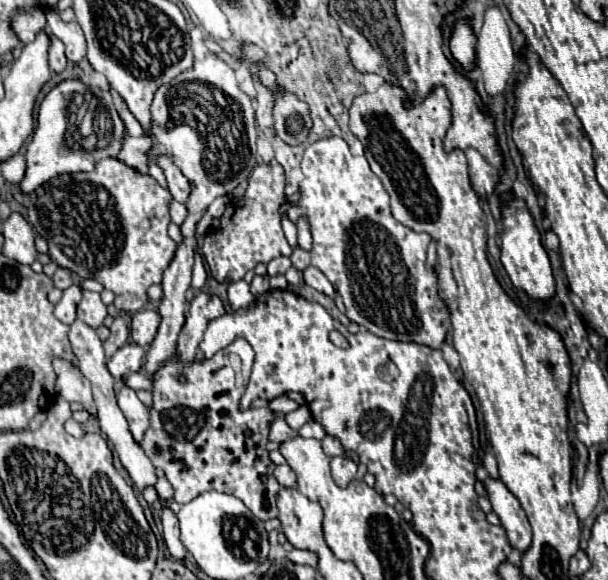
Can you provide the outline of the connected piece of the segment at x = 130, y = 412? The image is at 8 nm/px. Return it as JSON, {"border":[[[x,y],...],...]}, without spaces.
{"border":[[[123,387],[119,391],[117,403],[119,403],[123,415],[129,421],[129,429],[133,431],[133,437],[137,441],[141,441],[143,439],[143,433],[149,427],[149,409],[139,401],[137,393],[133,389],[129,389],[129,387]]]}

